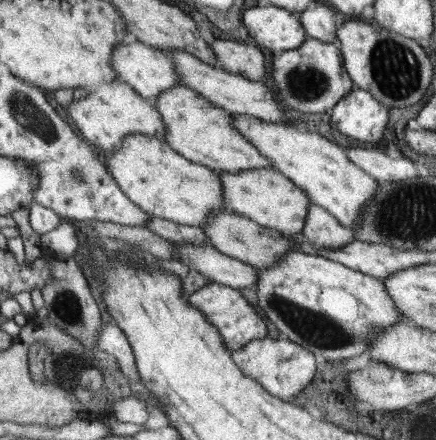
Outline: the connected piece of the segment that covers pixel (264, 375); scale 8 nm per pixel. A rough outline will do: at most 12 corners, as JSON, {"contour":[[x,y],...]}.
{"contour":[[280,337],[234,353],[246,375],[293,401],[315,376],[313,353]]}

